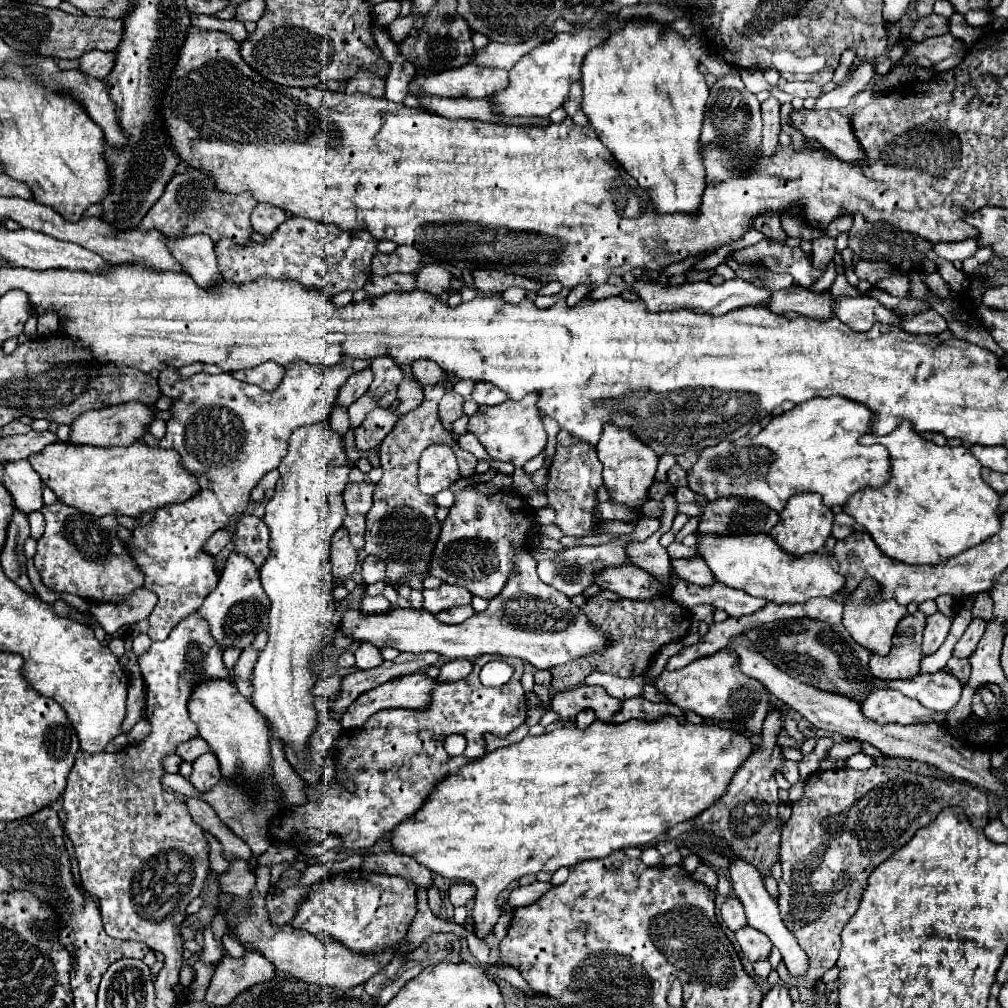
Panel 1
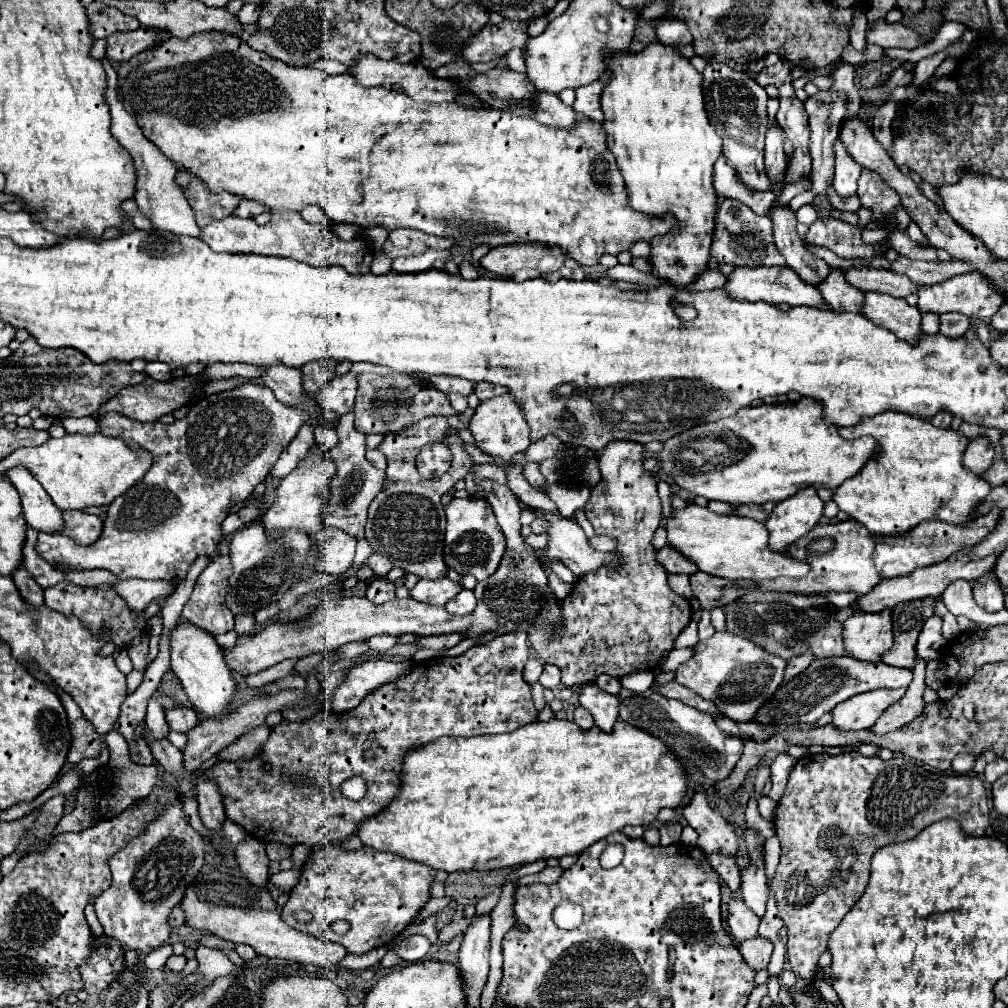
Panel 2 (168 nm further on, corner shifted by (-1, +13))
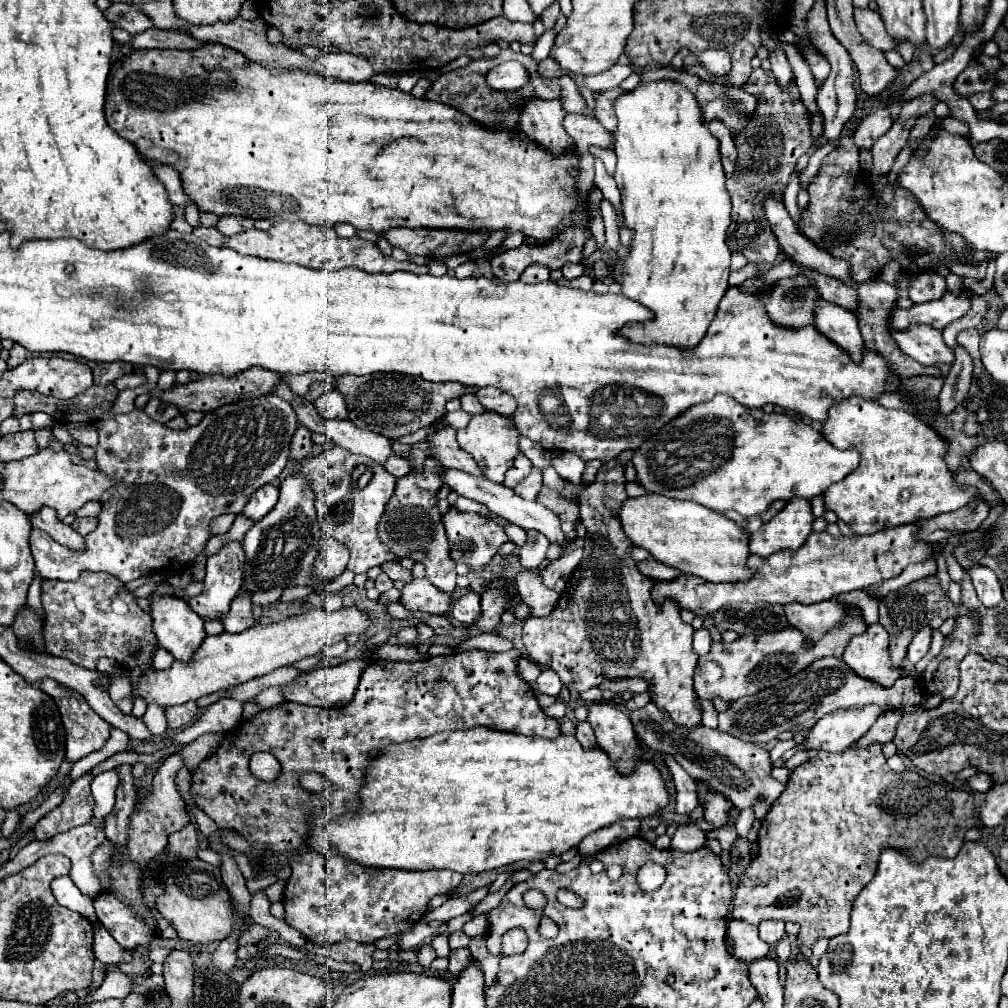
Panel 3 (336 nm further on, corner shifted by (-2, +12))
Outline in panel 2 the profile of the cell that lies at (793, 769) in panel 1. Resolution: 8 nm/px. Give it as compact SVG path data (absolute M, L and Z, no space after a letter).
M717 632L713 638L699 642L695 656L681 664L675 672L675 680L705 700L717 704L717 708L731 720L749 722L755 716L755 708L779 688L787 662L765 648L759 648L751 640L733 636L729 632Z

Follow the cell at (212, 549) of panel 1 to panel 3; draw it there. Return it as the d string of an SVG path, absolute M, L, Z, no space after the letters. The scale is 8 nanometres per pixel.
M264 485L256 493L252 493L248 505L244 507L244 511L240 515L248 517L252 521L260 521L266 517L268 511L274 509L276 501L278 501L278 489L274 485Z

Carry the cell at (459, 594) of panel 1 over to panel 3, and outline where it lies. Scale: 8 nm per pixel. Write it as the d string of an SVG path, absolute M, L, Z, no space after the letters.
M414 579L412 583L404 585L400 601L410 611L426 611L436 615L446 615L452 595L436 589L426 579Z

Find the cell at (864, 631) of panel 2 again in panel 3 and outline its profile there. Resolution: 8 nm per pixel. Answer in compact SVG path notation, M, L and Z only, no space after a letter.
M880 623L868 625L862 635L850 639L842 659L854 673L890 687L900 677L900 669L890 661L888 643L890 635Z

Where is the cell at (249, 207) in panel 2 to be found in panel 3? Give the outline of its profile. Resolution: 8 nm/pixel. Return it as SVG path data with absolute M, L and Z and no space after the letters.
M224 215L216 225L216 229L220 229L220 233L224 233L224 235L234 235L234 233L240 233L240 231L246 231L252 227L254 227L254 219L232 217L232 215Z

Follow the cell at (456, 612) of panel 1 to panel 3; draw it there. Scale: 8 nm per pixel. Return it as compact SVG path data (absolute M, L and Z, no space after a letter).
M472 591L464 593L464 595L454 603L454 607L452 607L452 611L450 611L450 617L452 617L452 619L456 619L456 621L460 621L460 623L466 623L466 625L474 623L474 621L478 619L478 615L480 615L480 597L478 597L476 593L472 593Z

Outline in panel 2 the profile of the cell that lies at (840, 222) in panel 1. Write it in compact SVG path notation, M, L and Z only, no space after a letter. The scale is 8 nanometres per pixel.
M837 140L833 144L833 152L835 152L835 178L833 178L833 186L835 186L839 196L843 196L843 198L853 196L857 192L857 180L859 180L859 174L861 174L861 166L855 164L853 156L847 152L843 142Z

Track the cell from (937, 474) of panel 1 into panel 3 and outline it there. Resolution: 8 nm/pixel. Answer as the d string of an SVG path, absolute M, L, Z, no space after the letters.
M848 397L846 401L838 401L828 411L828 421L822 423L822 435L828 437L832 445L838 449L858 449L860 451L860 465L842 481L834 483L824 491L826 509L832 509L838 519L848 523L854 533L874 533L888 525L904 525L916 523L922 519L932 519L942 513L956 511L968 505L976 497L976 489L964 489L956 485L954 473L948 469L944 455L948 449L948 441L934 431L930 425L922 423L908 411L894 411L882 407L878 401L866 401L862 397Z

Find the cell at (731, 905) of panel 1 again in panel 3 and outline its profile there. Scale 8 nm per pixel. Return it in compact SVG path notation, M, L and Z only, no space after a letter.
M730 919L728 923L726 945L734 957L746 963L770 953L770 945L758 937L758 927L736 919Z

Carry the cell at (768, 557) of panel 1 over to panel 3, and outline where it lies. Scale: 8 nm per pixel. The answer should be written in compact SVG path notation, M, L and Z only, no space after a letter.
M662 495L630 497L620 511L624 533L636 547L644 547L664 565L676 567L682 573L698 575L710 583L734 583L752 577L746 561L750 557L748 533L732 519L692 501L670 499Z

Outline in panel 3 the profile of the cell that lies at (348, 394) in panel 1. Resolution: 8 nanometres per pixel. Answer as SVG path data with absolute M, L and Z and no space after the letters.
M328 389L316 399L316 407L326 419L348 419L348 407L344 395L338 389Z

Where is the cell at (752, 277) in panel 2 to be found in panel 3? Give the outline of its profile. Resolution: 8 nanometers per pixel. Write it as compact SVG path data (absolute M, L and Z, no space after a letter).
M816 299L814 301L814 323L822 335L836 341L836 345L848 351L854 361L860 361L864 341L862 341L858 321L852 311L840 305L832 305L824 299Z

